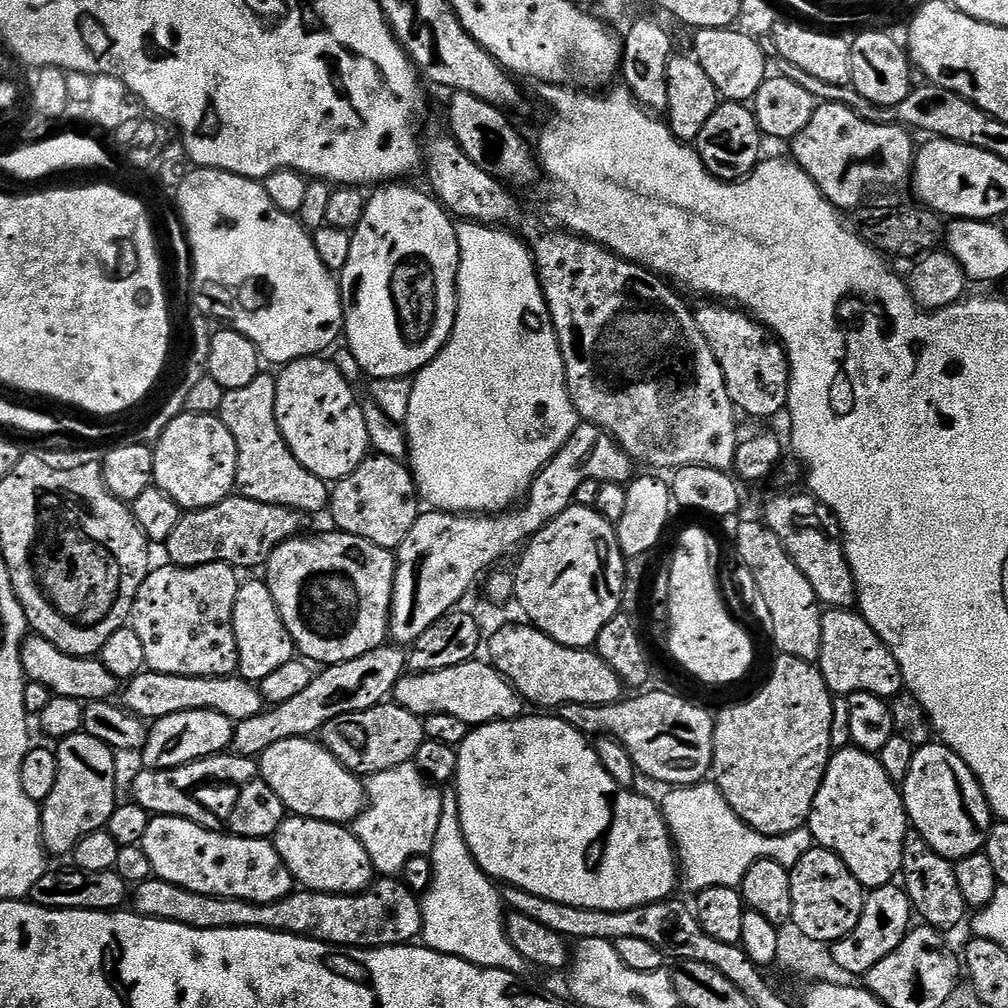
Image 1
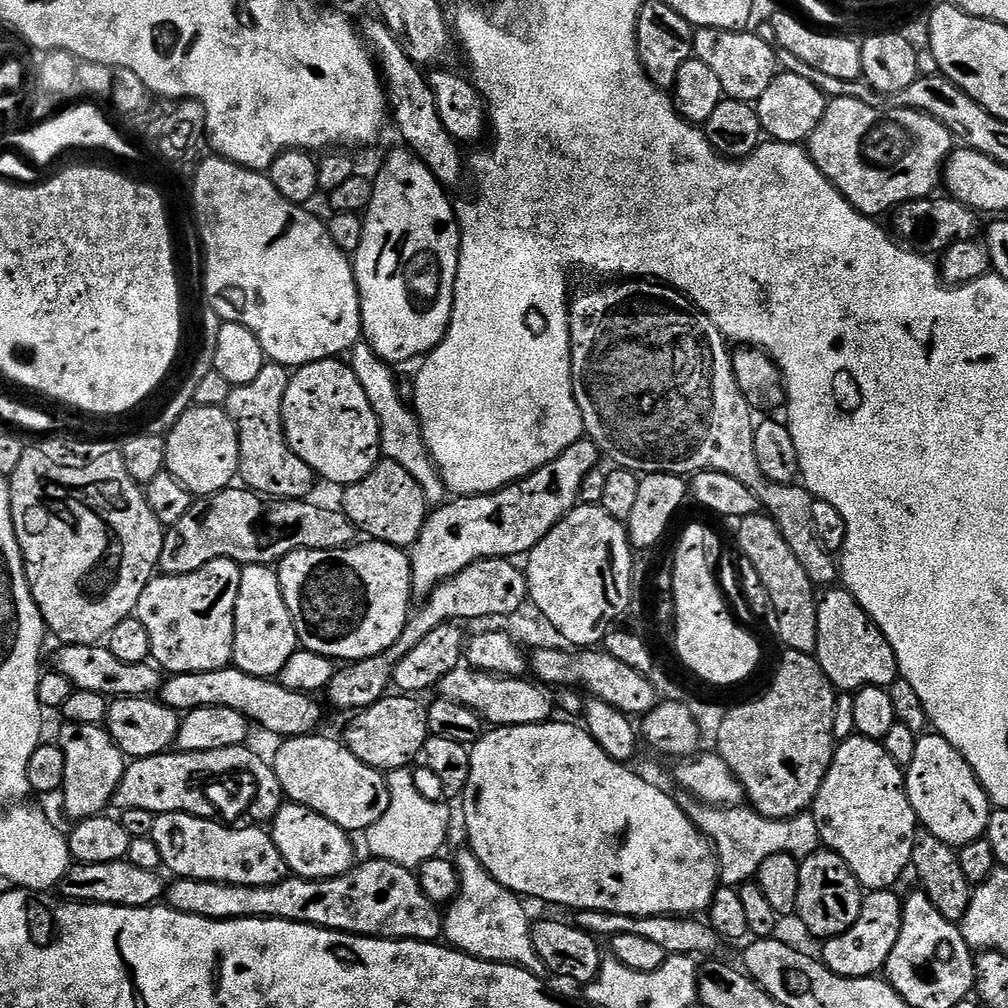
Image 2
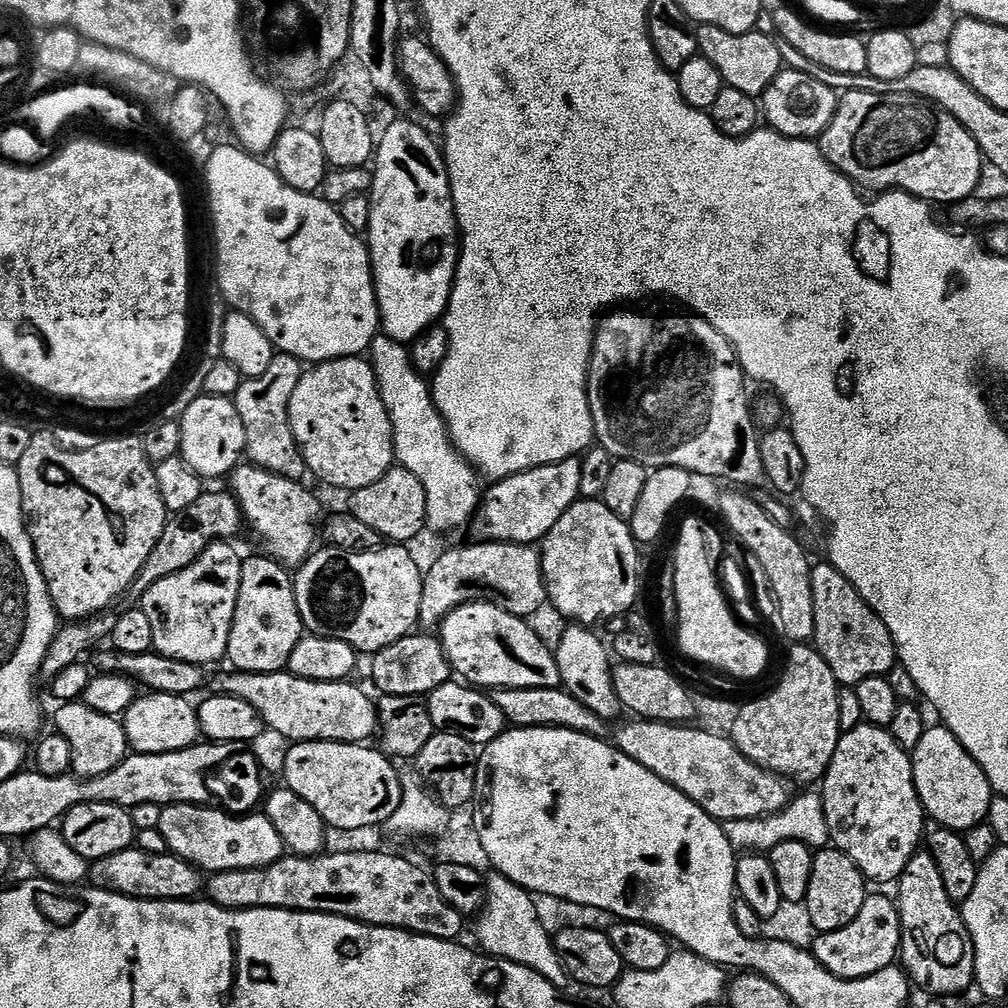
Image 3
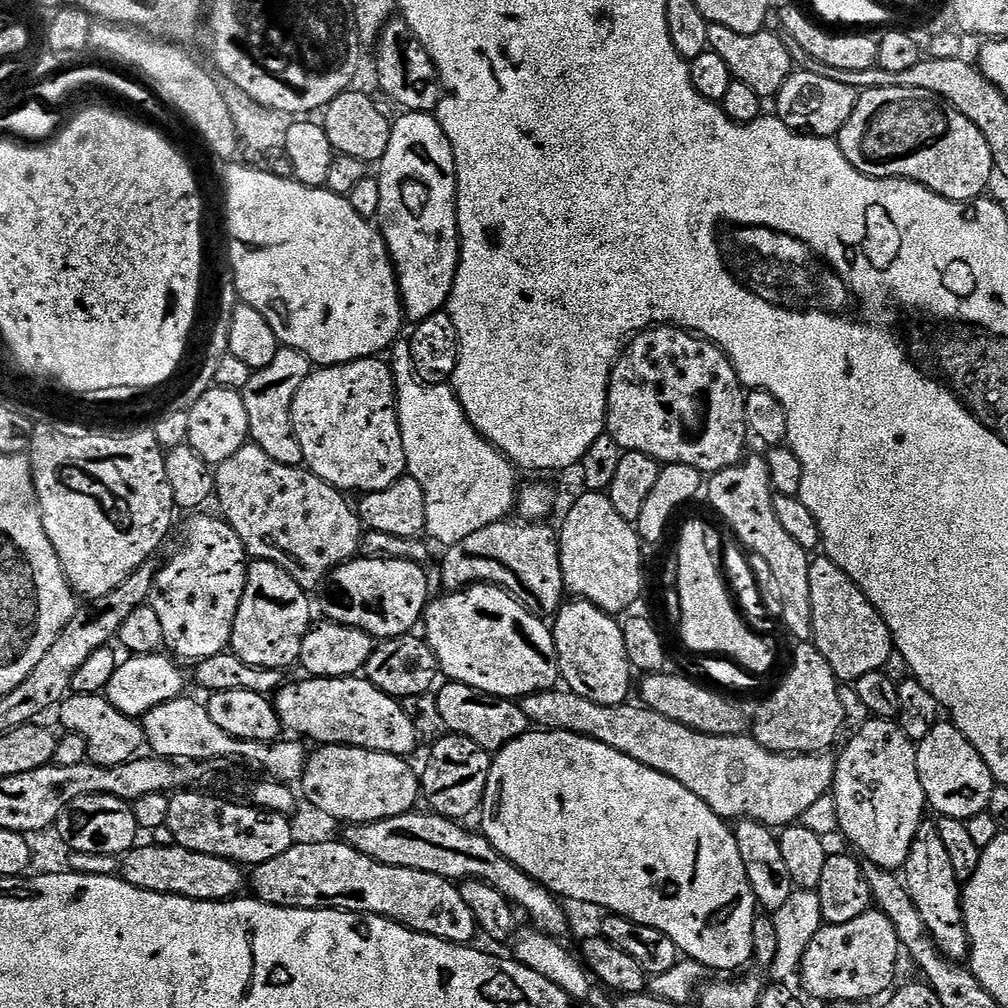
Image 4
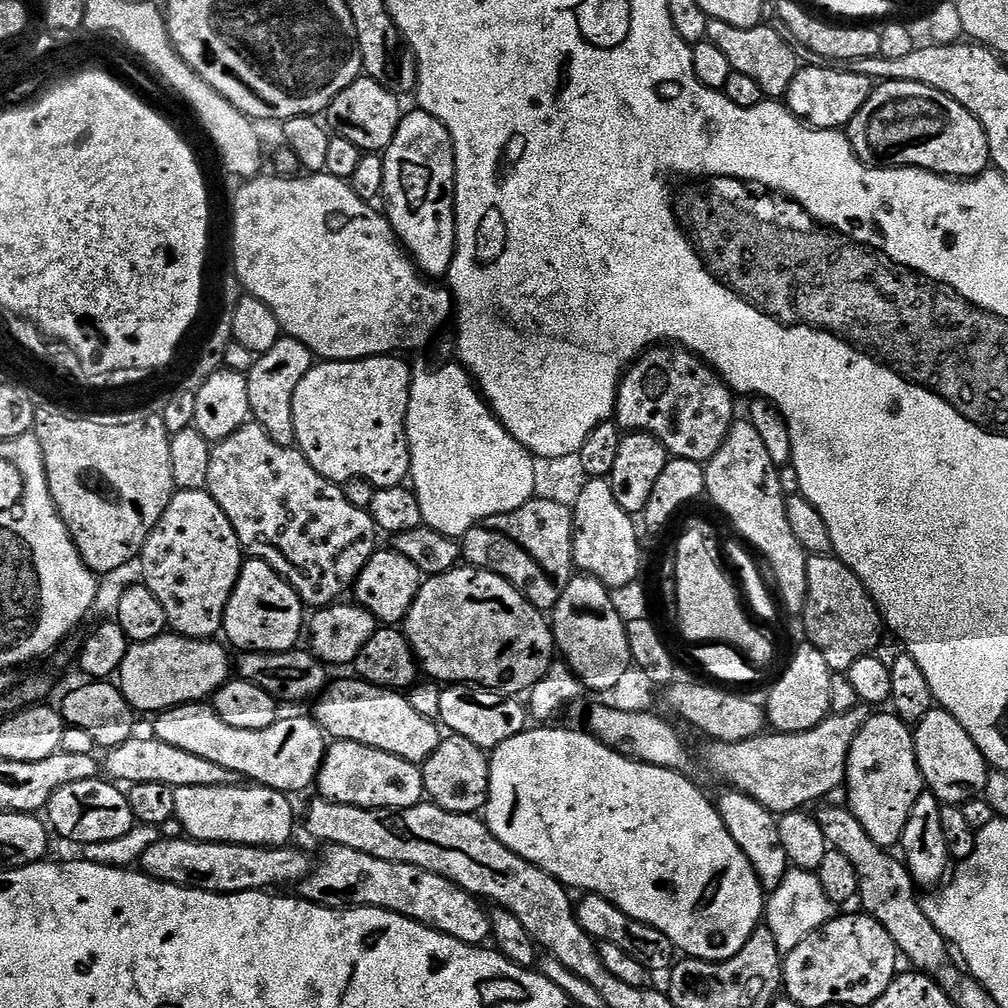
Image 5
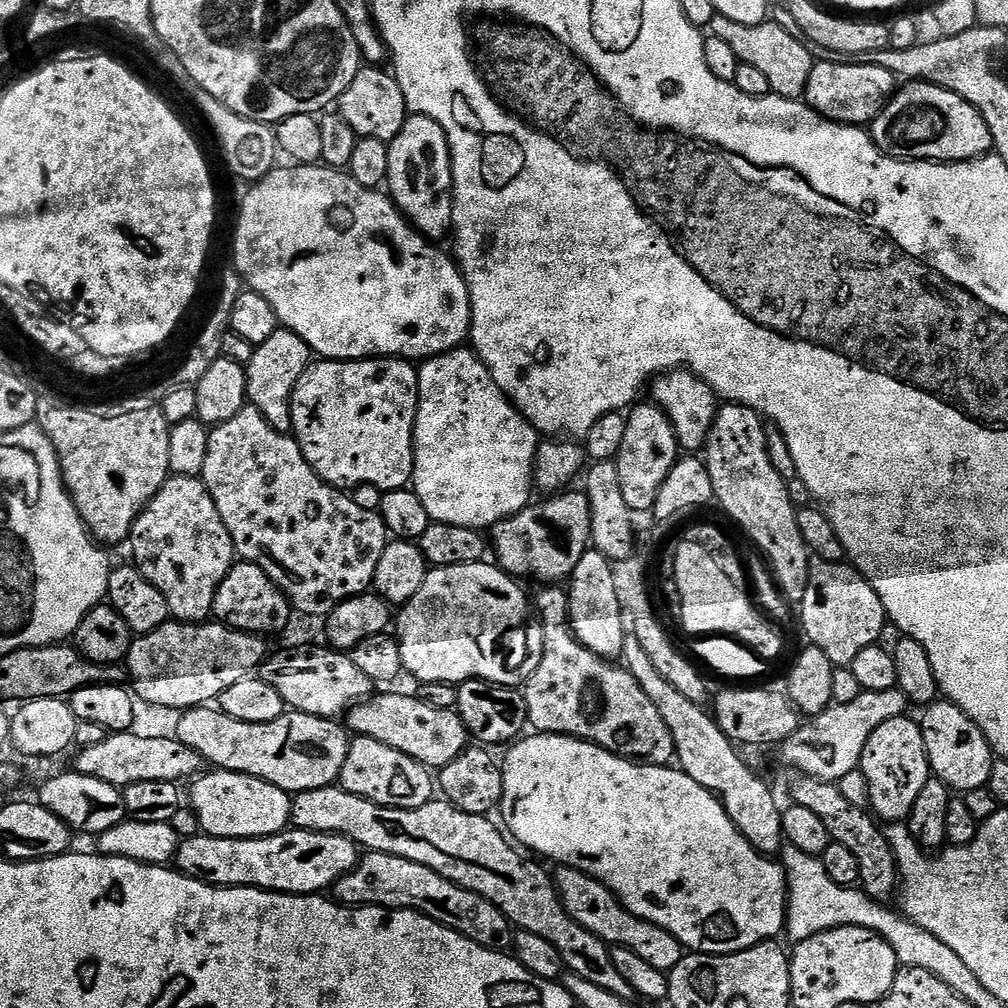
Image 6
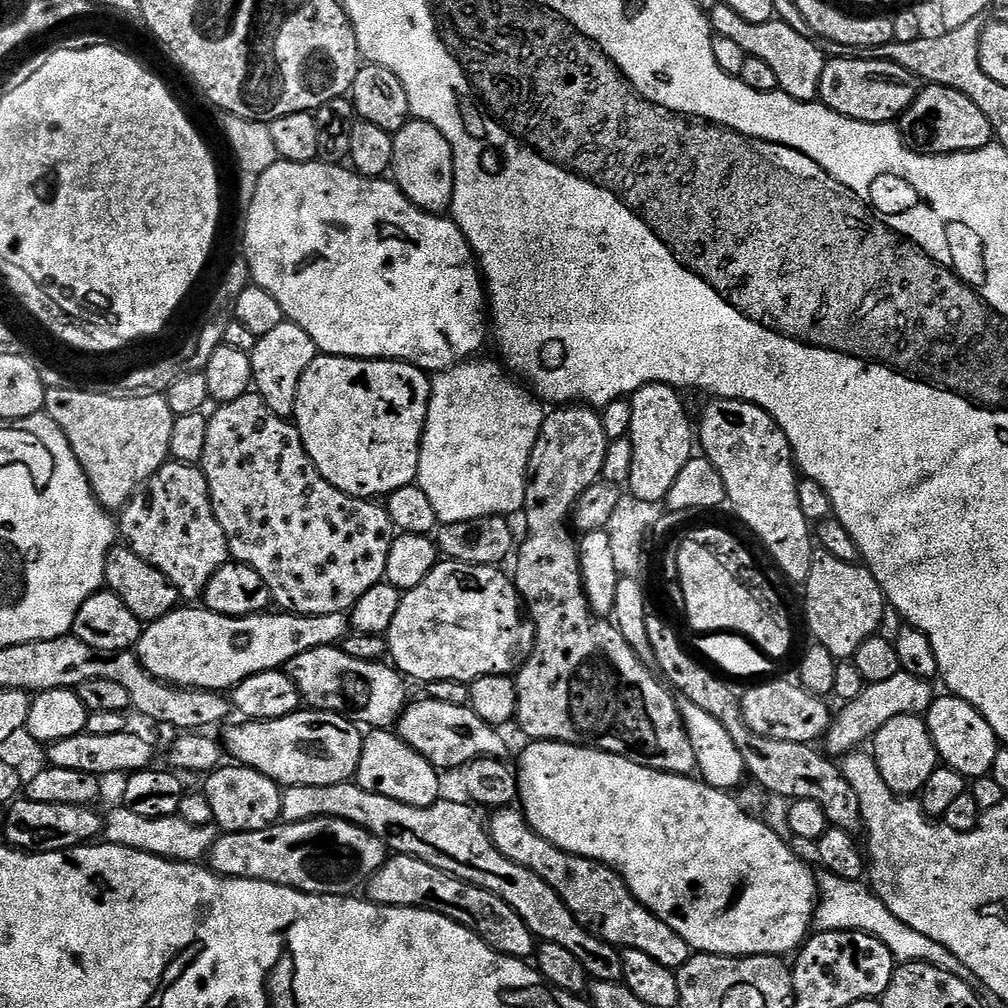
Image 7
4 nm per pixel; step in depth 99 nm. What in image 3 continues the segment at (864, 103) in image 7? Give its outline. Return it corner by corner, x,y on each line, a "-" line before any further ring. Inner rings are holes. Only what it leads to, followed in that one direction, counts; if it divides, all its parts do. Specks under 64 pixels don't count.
781,70
778,78
770,82
762,97
762,120
771,131
787,136
790,140
811,140
824,135
836,113
838,93
830,86
822,86
810,74

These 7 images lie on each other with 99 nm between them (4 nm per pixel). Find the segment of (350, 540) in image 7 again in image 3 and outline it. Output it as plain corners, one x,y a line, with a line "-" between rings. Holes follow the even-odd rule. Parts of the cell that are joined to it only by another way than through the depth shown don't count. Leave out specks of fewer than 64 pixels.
251,462
241,463
230,473
230,491
240,503
240,509
244,515
244,523
254,535
260,539
260,544
265,553
276,563
284,565
289,570
295,570
301,564
308,561
318,544
318,529
322,524
320,516
320,500
299,480
284,480
280,476
275,476
272,472
262,470
257,464

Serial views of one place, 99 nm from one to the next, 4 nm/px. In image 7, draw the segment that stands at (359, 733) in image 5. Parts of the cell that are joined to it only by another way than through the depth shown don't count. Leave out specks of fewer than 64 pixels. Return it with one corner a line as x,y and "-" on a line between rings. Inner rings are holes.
429,698
409,703
404,709
398,721
399,736
410,745
414,750
418,750
422,754
422,758
426,758
435,766
437,770
445,770
444,768
453,768
459,770
464,765
479,760
481,758
500,758
505,754
504,740
499,736
497,729
491,724
482,722
482,718
478,718
478,714
474,714
474,710
470,706
450,705
447,702
436,701

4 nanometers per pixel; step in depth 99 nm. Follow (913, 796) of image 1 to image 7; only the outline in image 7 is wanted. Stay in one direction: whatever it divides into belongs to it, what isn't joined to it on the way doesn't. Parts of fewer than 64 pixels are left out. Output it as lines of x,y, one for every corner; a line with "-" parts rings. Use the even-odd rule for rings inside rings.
951,694
937,695
926,713
928,732
936,747
937,757
947,767
965,778
987,776
994,766
994,754
1002,745
986,718
970,702

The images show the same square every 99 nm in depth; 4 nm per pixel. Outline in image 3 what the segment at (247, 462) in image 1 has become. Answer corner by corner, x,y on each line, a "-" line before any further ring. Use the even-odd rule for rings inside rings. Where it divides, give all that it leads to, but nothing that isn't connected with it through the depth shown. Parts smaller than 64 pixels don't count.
273,355
268,369
258,378
244,380
234,397
238,418
242,418
245,427
247,459
284,480
303,481
308,472
302,450
288,425
290,398
294,398
294,390
305,371
305,365
293,356

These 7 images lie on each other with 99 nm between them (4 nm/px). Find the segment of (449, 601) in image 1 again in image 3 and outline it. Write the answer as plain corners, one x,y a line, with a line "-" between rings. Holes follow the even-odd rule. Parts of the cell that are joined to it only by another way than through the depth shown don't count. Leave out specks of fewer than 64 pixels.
579,459
564,460
541,468
531,468
495,481
492,489
483,493
471,517
472,532
477,541
501,540
511,544
535,545
543,541
548,532
566,514
570,505
581,499
578,481
582,479

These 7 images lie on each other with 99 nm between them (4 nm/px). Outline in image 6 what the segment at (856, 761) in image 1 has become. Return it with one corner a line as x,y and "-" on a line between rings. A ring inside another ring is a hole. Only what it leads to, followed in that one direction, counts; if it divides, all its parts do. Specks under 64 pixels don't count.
905,714
882,722
882,726
870,734
866,750
862,750
858,770
866,778
871,811
884,822
907,821
914,802
918,802
918,793
930,778
924,735
919,723
910,717

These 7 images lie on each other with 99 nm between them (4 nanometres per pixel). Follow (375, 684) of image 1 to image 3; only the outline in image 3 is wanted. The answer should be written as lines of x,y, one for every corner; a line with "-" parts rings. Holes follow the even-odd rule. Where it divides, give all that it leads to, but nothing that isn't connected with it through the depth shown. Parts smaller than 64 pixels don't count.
501,540
471,542
461,548
444,552
424,572
422,586
422,606
420,607
419,627
424,630
439,629
444,619
454,609
472,601
491,601
503,607
510,614
528,618
546,602
544,590
544,571
539,551
530,544
511,544

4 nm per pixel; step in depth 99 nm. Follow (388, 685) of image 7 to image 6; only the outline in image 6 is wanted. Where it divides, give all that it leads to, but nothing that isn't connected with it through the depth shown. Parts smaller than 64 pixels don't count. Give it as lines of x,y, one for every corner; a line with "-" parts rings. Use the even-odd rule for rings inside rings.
304,644
301,648
288,648
285,652
276,652
267,657
258,669
259,679
265,680
278,694
282,694
285,705
291,711
302,714
314,714
327,720
343,717
353,704
360,704
373,695
374,685
358,666
354,666
351,655
347,651
337,650
331,646
319,648
316,644

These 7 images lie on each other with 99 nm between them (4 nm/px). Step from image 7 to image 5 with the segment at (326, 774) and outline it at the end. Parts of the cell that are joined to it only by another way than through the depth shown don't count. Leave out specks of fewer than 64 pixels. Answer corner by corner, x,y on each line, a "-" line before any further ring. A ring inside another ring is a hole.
197,702
165,708
155,720
155,739
166,742
166,746
198,754
206,762
234,770
242,778
285,794
304,792
315,785
330,743
311,715
277,718
266,730
238,730
238,726
222,722
211,703

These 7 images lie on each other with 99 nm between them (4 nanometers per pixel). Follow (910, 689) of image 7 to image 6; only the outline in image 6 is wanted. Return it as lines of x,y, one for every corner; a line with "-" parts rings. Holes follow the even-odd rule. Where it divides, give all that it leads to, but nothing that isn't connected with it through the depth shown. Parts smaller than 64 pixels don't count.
897,687
864,692
854,698
854,702
833,704
822,714
811,717
791,738
779,745
778,752
790,767
797,768
797,773
838,782
846,778
846,774
859,769
862,750
866,750
870,734
874,734
874,730
878,730
882,722
905,715
909,708
906,694
902,694

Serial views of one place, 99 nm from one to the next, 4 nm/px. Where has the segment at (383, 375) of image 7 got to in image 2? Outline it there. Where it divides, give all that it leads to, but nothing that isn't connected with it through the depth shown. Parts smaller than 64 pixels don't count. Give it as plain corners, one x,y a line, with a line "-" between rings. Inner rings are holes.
343,359
304,364
291,373
286,398
282,402
282,422
290,450
294,450
294,454
298,454
298,458
302,458
321,481
329,480
339,486
362,482
362,478
366,478
382,459
380,427
374,406
370,406
370,398
366,398
366,390
362,390
362,382
358,382
358,374
354,374
351,363

